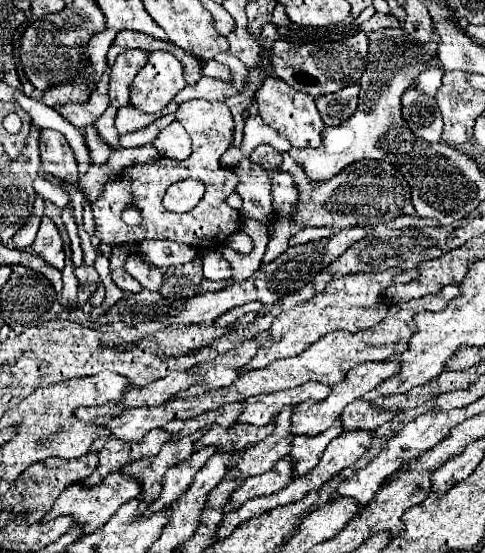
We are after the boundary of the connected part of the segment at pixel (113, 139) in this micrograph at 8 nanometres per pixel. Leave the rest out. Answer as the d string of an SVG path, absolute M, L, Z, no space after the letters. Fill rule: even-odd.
M109 106L109 108L103 112L103 116L95 122L95 130L99 132L101 140L103 140L111 150L117 150L117 148L119 148L119 146L117 146L119 134L117 134L117 130L115 130L115 126L113 126L115 114L117 114L117 108L115 108L115 106Z

